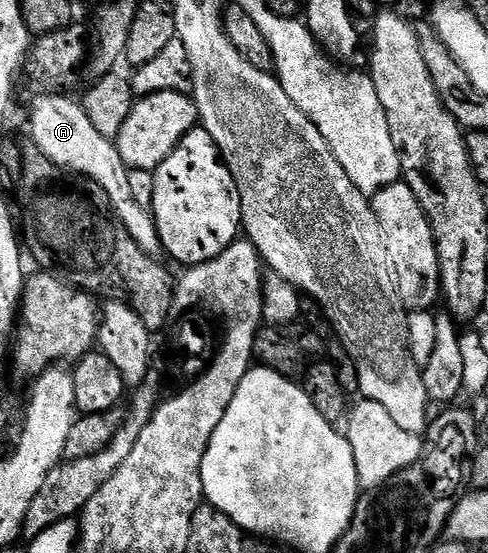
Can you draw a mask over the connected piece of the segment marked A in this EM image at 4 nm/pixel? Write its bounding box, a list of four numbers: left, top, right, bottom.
[31,94,164,257]

